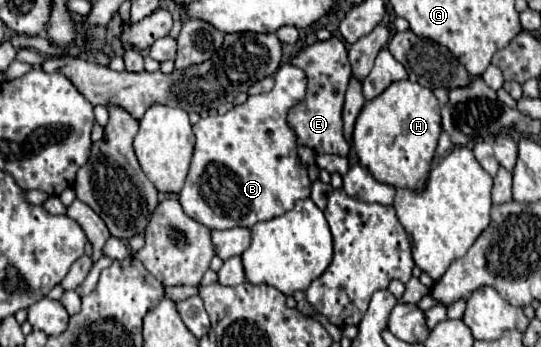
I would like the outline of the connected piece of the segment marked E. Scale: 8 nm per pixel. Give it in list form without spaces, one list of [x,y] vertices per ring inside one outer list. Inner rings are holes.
[[[331,37],[329,41],[317,41],[303,49],[297,57],[291,59],[293,65],[301,67],[309,77],[309,87],[305,99],[295,105],[289,113],[289,125],[295,129],[299,143],[313,147],[319,155],[321,153],[335,153],[335,155],[347,155],[349,143],[343,135],[343,99],[347,91],[347,83],[351,77],[351,65],[347,59],[345,43],[337,37]]]

